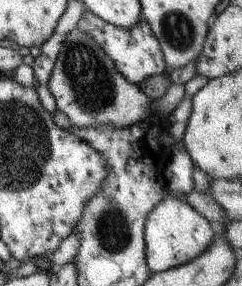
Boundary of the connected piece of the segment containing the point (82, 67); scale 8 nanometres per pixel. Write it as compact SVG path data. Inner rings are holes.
M76 27L62 41L54 61L47 87L56 103L56 109L62 111L70 123L77 128L126 128L143 122L151 113L150 99L135 84L129 83L116 69L113 62L88 34Z

